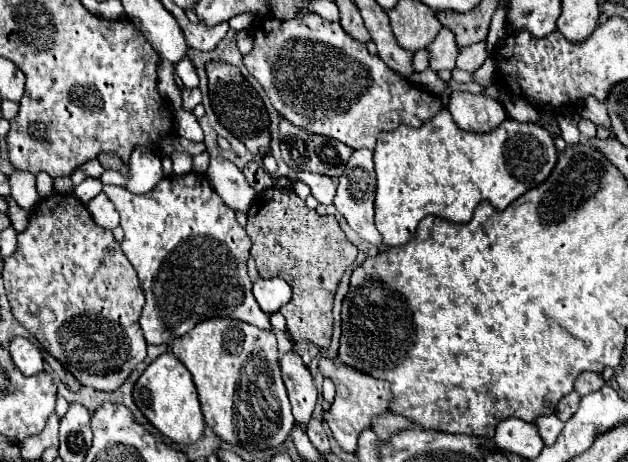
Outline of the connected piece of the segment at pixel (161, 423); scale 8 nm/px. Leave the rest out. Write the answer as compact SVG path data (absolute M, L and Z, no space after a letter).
M164 352L144 370L144 374L138 378L134 386L134 402L142 410L142 414L164 436L172 438L174 442L182 442L182 444L196 442L206 428L192 376L172 352Z

